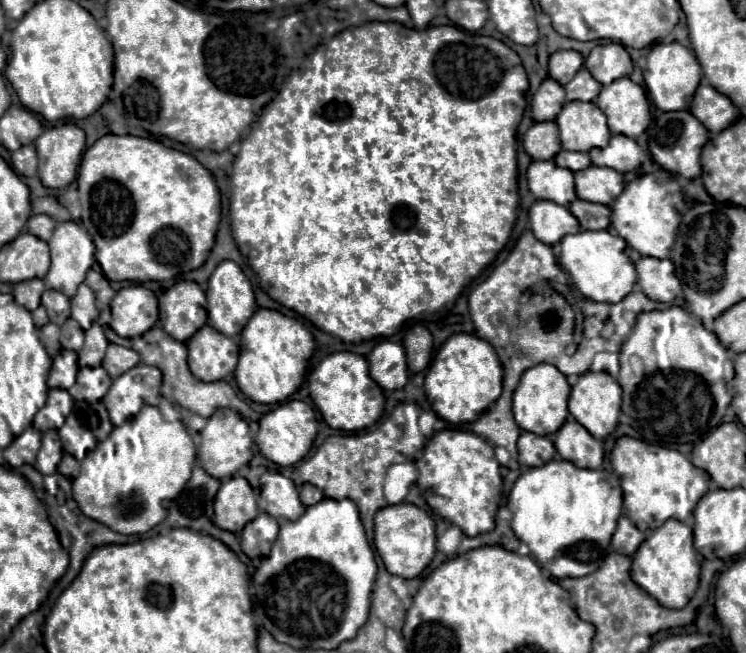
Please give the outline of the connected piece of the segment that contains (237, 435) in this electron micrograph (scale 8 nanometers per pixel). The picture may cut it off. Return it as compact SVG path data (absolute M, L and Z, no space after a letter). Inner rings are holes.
M221 408L217 410L211 418L207 418L207 426L201 430L201 444L199 444L199 454L197 454L197 464L211 474L217 480L225 480L253 458L253 438L249 432L247 422L233 410Z

